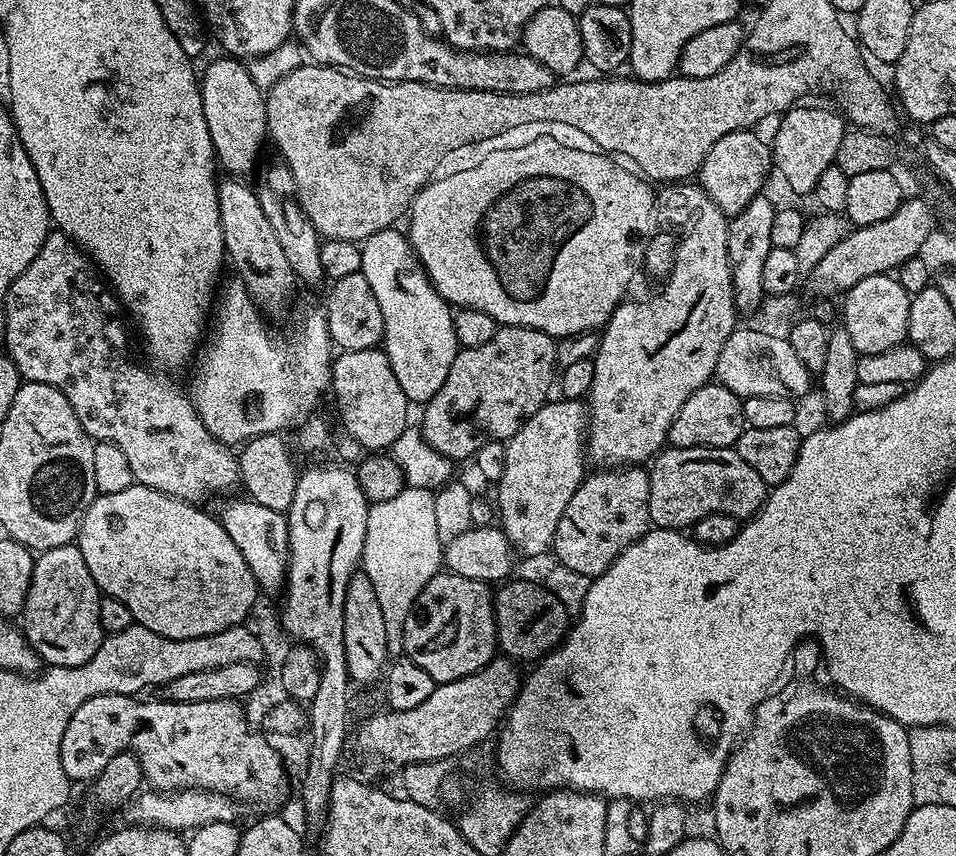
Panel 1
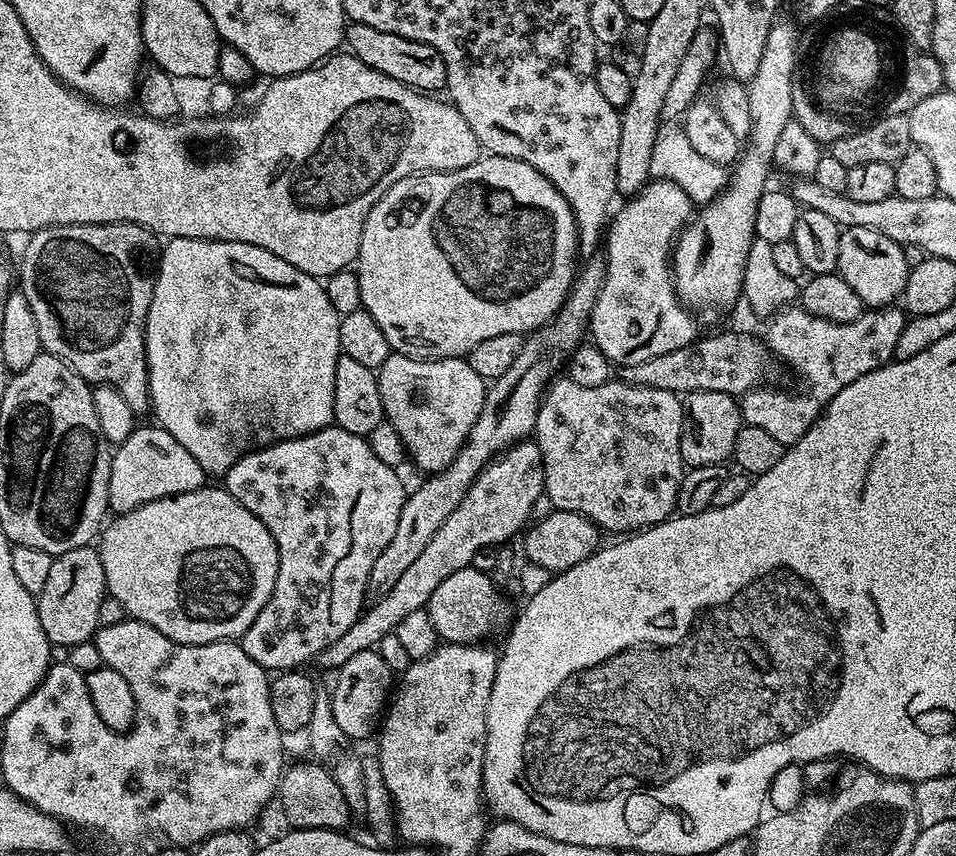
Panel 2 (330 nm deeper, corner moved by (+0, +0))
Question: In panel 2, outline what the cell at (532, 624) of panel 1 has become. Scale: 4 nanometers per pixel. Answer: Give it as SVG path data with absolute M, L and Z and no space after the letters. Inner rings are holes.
M471 566L450 574L450 578L444 579L438 590L430 594L427 607L437 637L446 644L475 644L487 641L487 636L495 632L503 633L509 627L510 616L508 620L508 604L499 590L489 573Z

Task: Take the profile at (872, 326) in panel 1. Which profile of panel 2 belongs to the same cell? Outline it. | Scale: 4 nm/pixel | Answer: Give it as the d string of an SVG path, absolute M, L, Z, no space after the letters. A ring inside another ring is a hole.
M866 226L841 231L835 271L869 309L895 305L903 297L908 269L903 247L886 238L886 234L878 234L878 230L870 230Z

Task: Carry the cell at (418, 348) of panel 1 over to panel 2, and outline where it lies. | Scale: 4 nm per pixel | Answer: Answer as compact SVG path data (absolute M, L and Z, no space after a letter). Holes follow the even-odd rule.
M389 354L378 370L378 379L384 415L404 443L407 459L413 460L424 474L440 472L450 466L450 462L454 462L458 450L466 442L474 422L478 422L478 414L482 414L486 382L478 374L474 374L474 366L470 366L464 358L419 360L413 356Z

